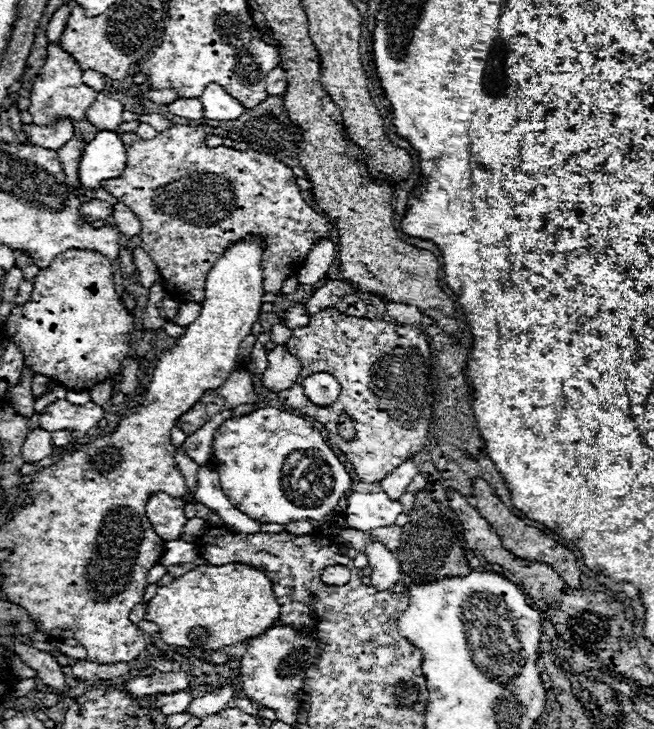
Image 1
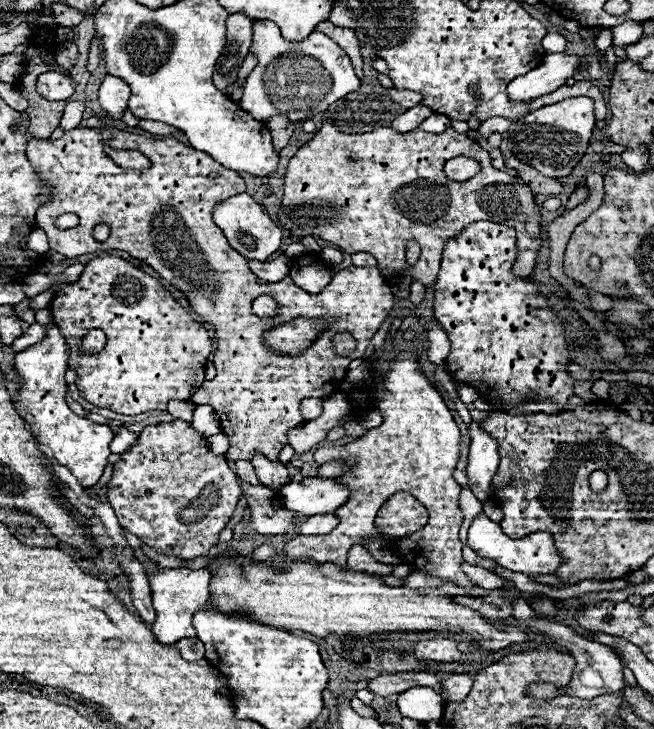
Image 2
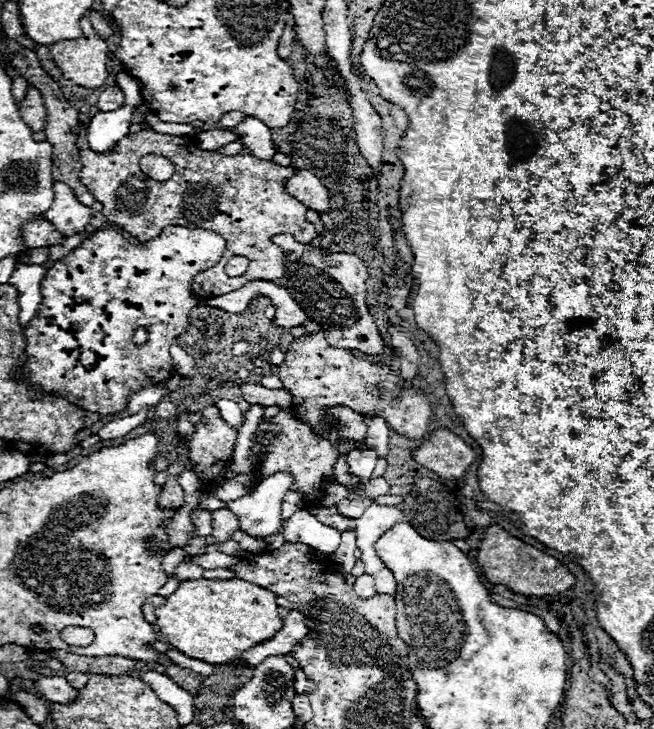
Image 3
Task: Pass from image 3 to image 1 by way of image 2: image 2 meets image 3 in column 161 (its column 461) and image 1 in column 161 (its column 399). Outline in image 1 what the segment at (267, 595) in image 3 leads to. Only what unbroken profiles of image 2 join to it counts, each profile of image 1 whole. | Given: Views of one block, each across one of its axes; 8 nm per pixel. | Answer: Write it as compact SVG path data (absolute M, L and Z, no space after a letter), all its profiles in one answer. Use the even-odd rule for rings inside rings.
M238 562L224 566L198 566L174 578L168 586L158 588L146 608L146 620L158 624L160 636L166 644L204 650L220 650L254 638L270 628L278 616L280 604L266 574Z

